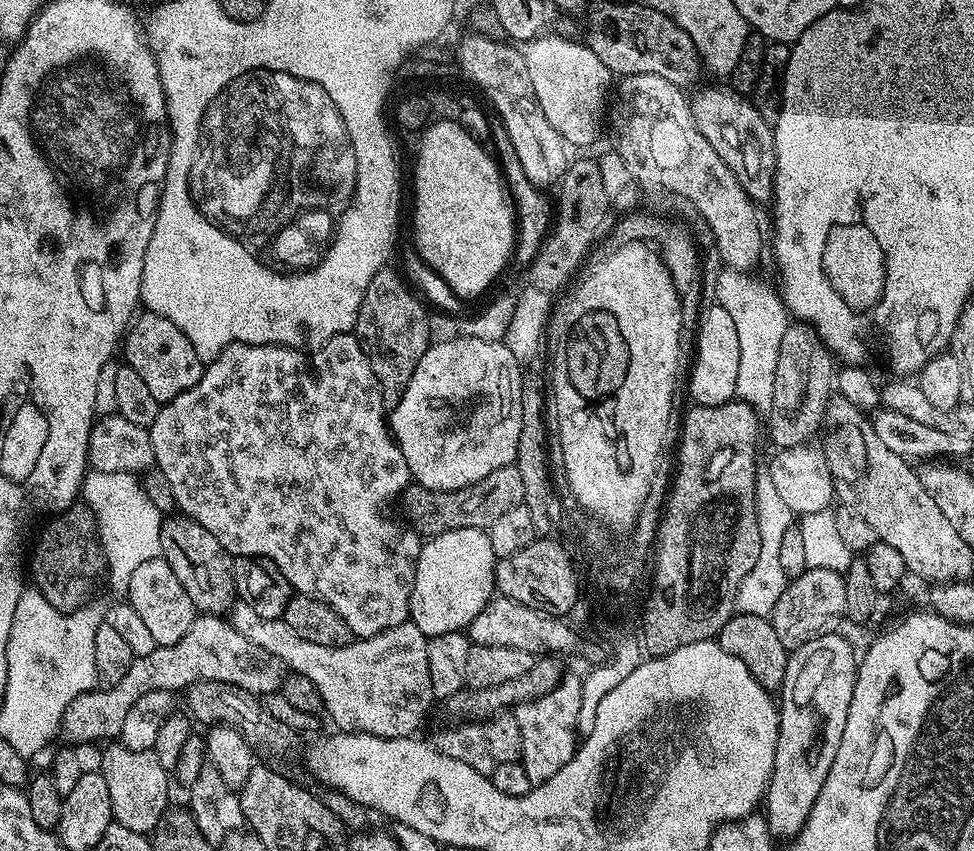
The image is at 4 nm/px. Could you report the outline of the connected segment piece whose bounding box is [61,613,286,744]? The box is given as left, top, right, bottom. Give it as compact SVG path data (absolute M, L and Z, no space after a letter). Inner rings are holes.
M197 615L186 634L172 646L160 646L150 654L133 657L122 682L112 688L95 688L74 698L63 715L61 729L68 735L71 743L97 743L100 740L114 740L119 737L127 711L143 695L154 690L179 692L194 682L220 681L223 684L238 686L244 692L255 696L279 691L286 669L280 658L242 637L238 630L223 617Z

